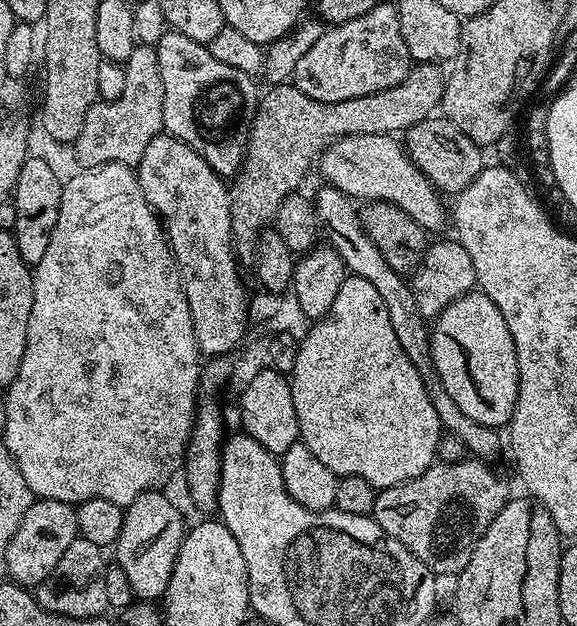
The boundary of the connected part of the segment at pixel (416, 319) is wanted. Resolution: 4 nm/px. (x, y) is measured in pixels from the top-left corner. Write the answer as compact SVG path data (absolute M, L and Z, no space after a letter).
M324 185L321 188L321 191L314 195L314 206L316 208L317 220L322 224L323 230L324 227L328 230L327 242L336 250L345 268L351 274L370 281L370 285L374 285L374 289L378 289L382 301L386 301L386 314L390 317L390 325L394 328L394 333L398 333L398 345L402 345L403 351L406 352L406 357L410 357L410 361L418 369L418 373L422 377L422 385L426 385L426 393L430 397L430 405L434 405L434 413L438 413L438 421L441 428L447 434L458 437L469 456L487 457L489 460L498 458L500 455L500 439L502 443L501 432L497 428L487 427L470 417L466 417L466 413L462 413L462 409L458 409L458 405L454 405L450 393L446 393L446 385L442 385L442 377L438 377L438 373L434 369L434 361L430 353L430 323L429 320L422 317L422 313L418 309L418 301L416 300L415 293L412 292L409 280L394 269L390 269L390 265L386 265L386 257L380 252L378 245L374 245L374 241L370 241L370 237L366 237L366 233L360 224L360 213L357 204L334 186Z

